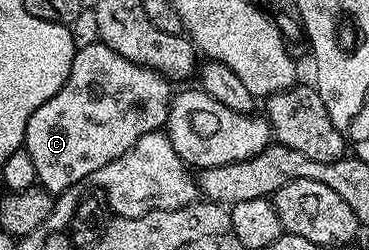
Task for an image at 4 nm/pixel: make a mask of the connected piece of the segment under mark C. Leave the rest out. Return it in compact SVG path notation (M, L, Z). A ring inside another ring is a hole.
M96 41L76 49L65 84L52 98L45 100L45 104L41 104L33 116L29 116L23 137L25 149L33 160L38 185L53 196L58 196L65 190L78 187L82 178L106 171L107 165L129 152L129 148L133 148L141 136L154 130L163 130L173 97L171 86L172 83L156 70L133 64L133 60L125 60L125 56L117 56L117 52L113 52L113 48L104 42Z

